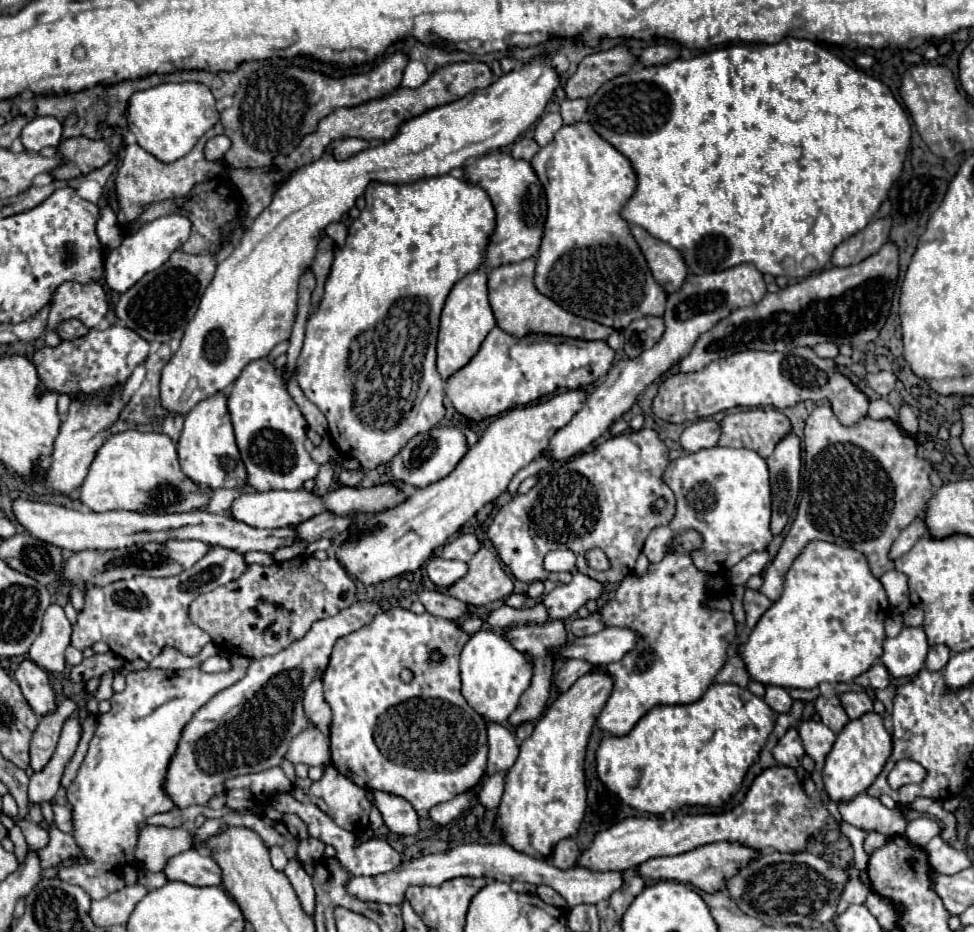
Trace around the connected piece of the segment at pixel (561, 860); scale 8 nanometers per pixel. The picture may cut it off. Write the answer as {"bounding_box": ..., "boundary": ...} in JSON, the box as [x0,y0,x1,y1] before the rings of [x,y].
{"bounding_box":[551,837,579,867],"boundary":[[[573,837],[561,839],[551,855],[551,863],[555,863],[555,867],[575,867],[579,857],[579,847],[577,841]]]}

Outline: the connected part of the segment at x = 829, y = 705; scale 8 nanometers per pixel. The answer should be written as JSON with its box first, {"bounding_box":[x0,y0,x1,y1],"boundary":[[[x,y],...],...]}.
{"bounding_box":[815,697,849,733],"boundary":[[[819,697],[815,701],[815,709],[821,715],[821,721],[827,727],[831,727],[831,731],[835,731],[835,733],[839,733],[849,723],[849,717],[847,717],[847,713],[845,713],[839,697],[829,697],[829,699]]]}

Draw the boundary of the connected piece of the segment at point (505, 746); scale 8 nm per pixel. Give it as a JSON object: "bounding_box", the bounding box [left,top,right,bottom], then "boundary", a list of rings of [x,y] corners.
{"bounding_box":[487,723,519,775],"boundary":[[[489,723],[489,761],[487,761],[487,775],[507,773],[519,755],[519,743],[515,735],[499,723]]]}

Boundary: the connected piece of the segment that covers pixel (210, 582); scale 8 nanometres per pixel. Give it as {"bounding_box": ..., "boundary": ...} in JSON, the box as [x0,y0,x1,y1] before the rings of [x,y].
{"bounding_box":[71,547,249,661],"boundary":[[[211,547],[203,559],[177,577],[153,579],[139,575],[135,579],[117,581],[107,587],[87,589],[85,609],[77,615],[71,645],[83,651],[93,643],[103,641],[125,661],[151,661],[165,645],[179,649],[183,655],[197,655],[211,641],[211,637],[189,619],[191,601],[219,585],[239,579],[247,567],[249,565],[241,553],[227,547]]]}

